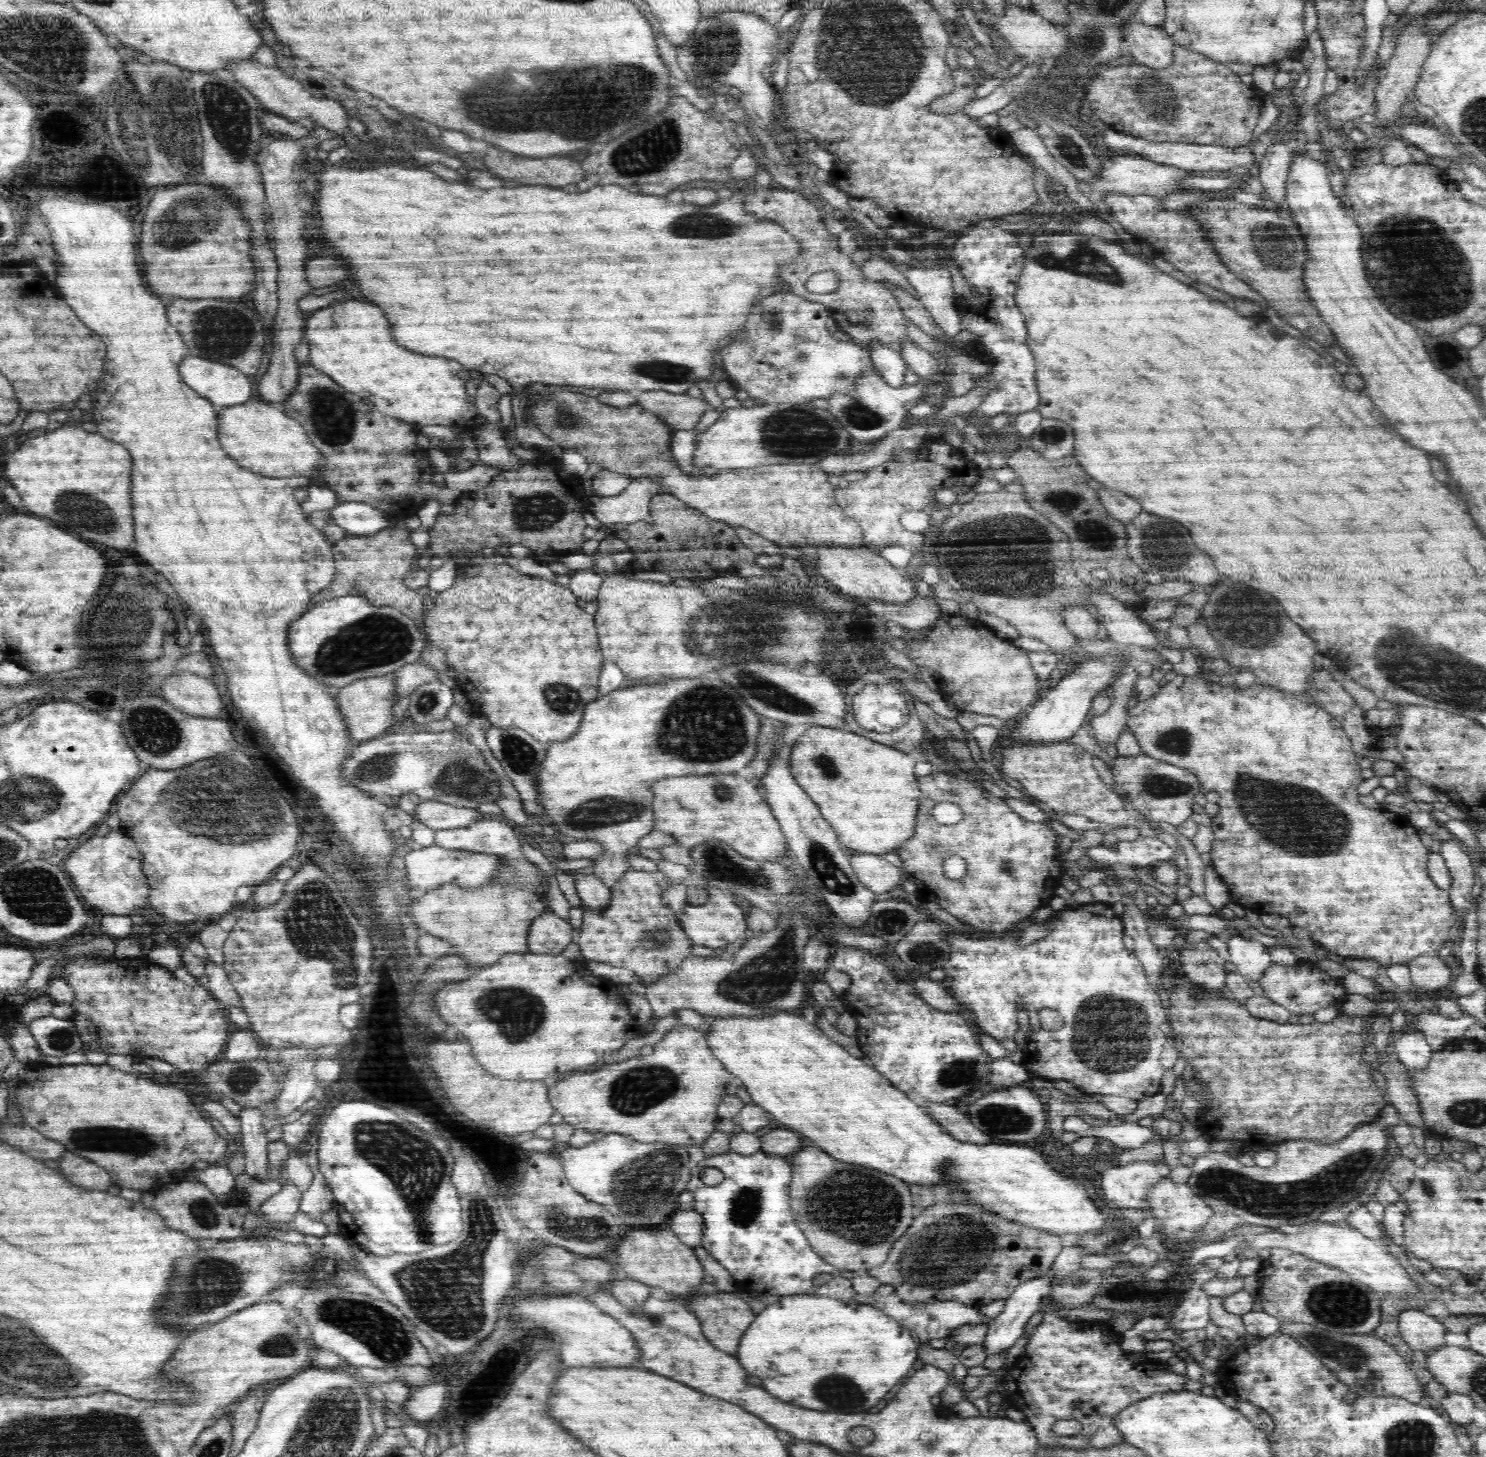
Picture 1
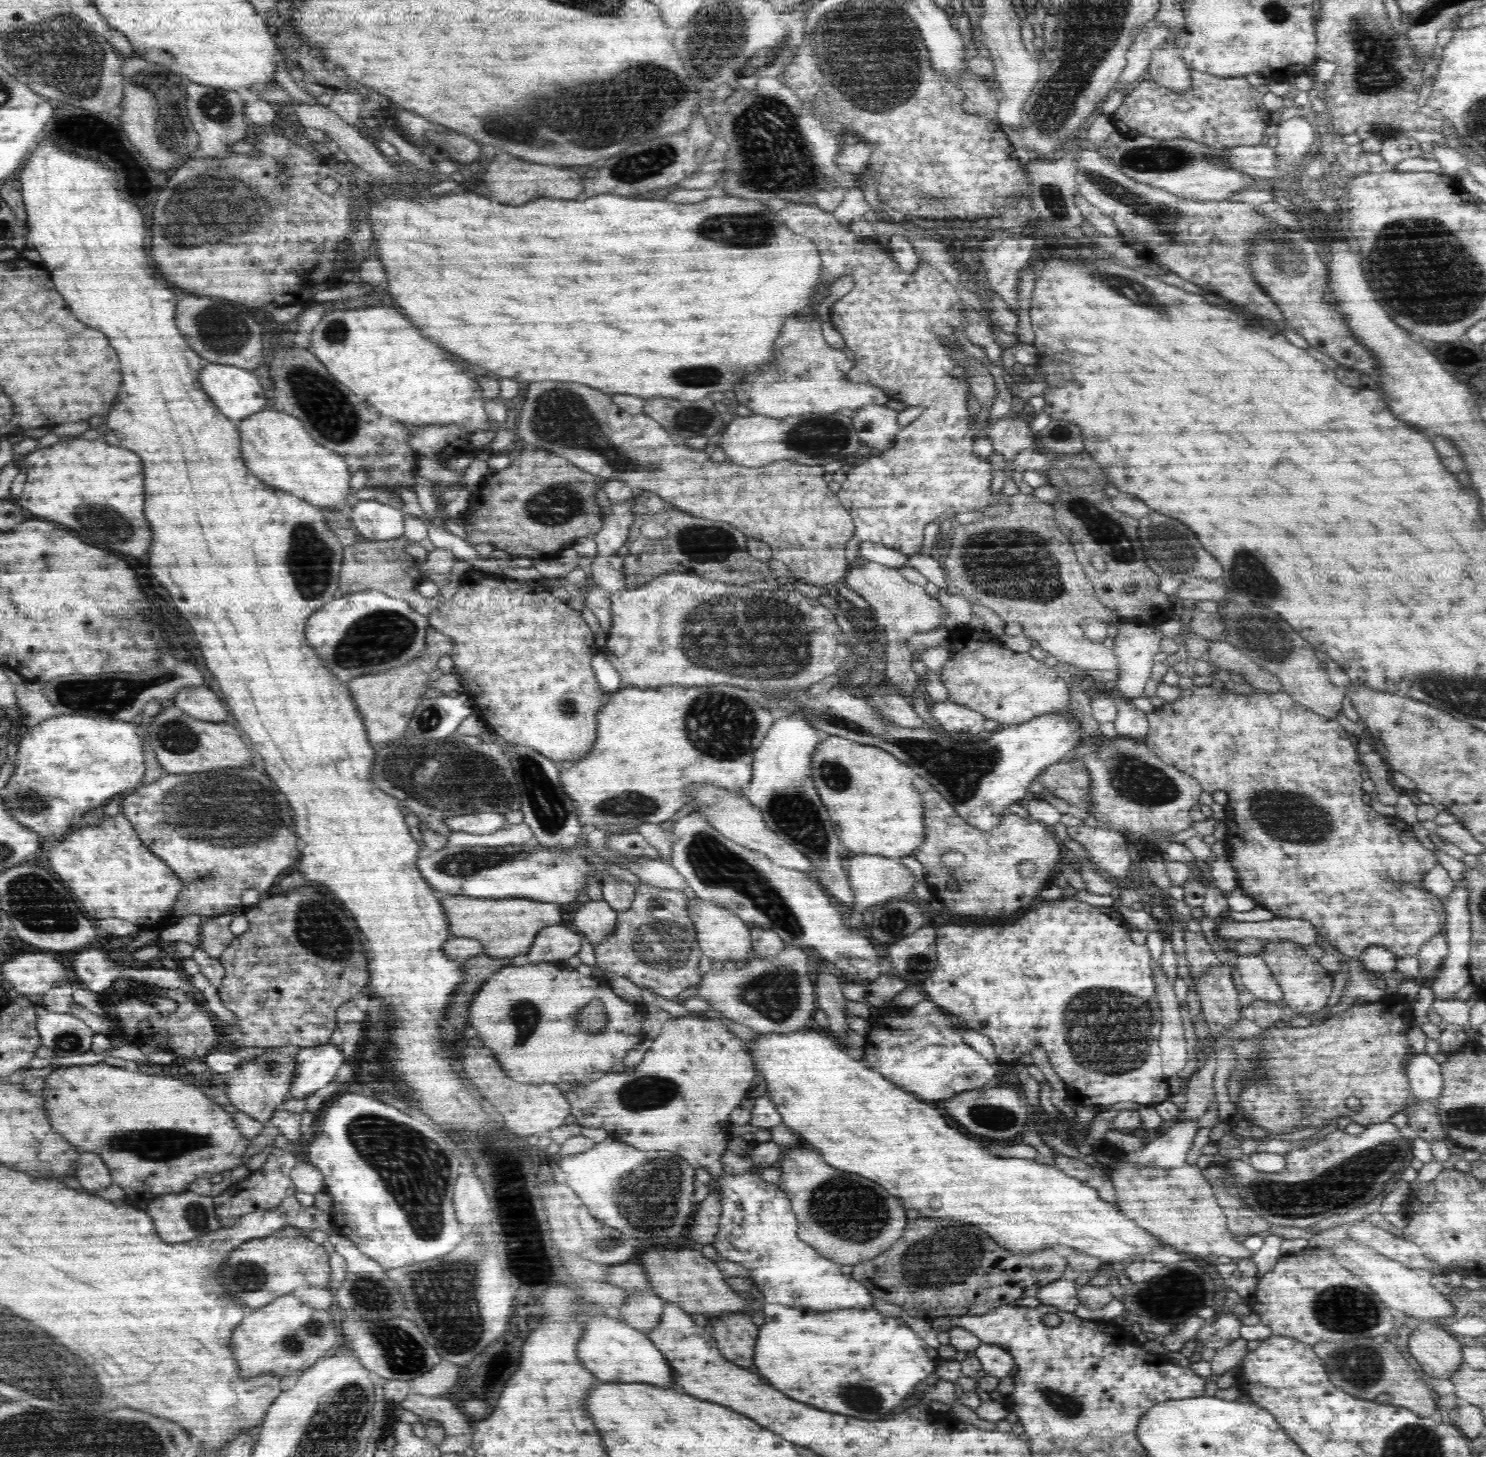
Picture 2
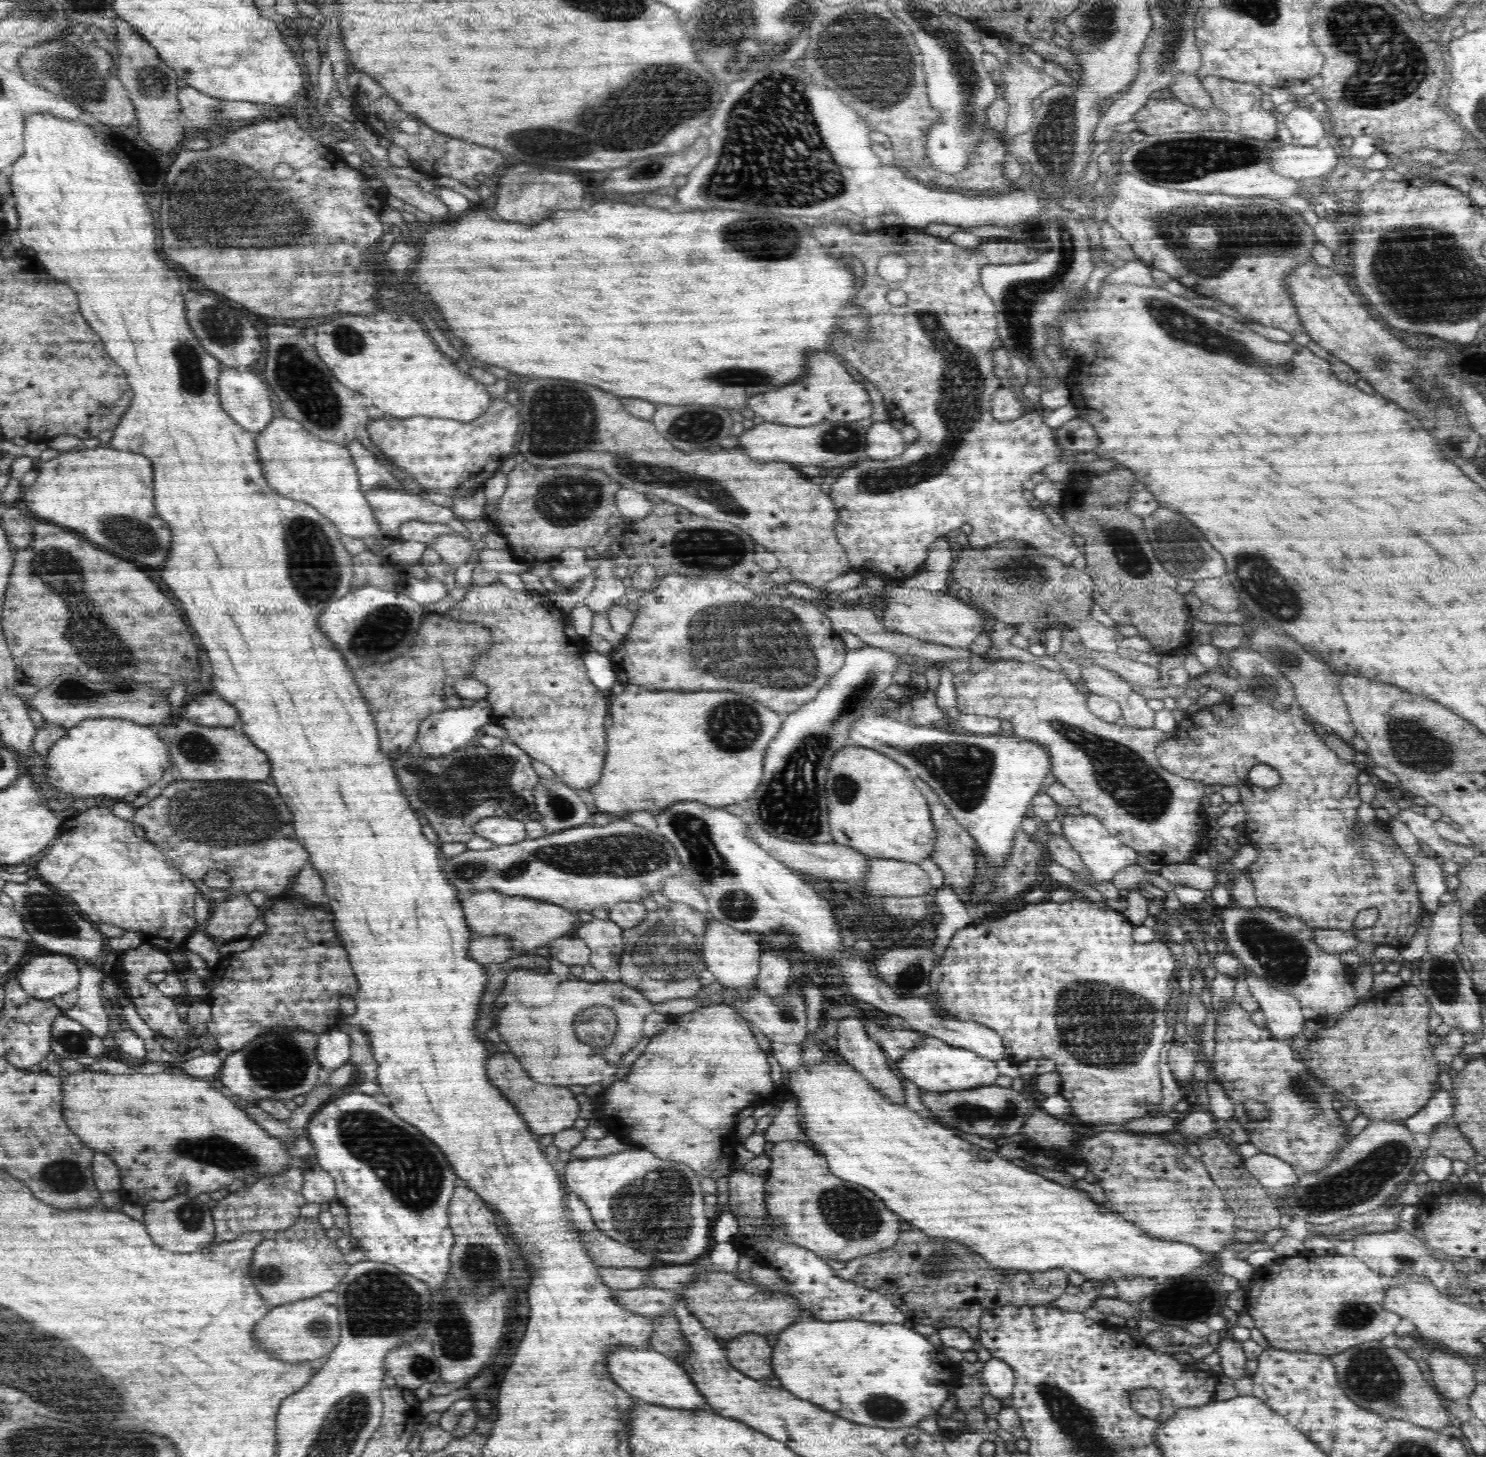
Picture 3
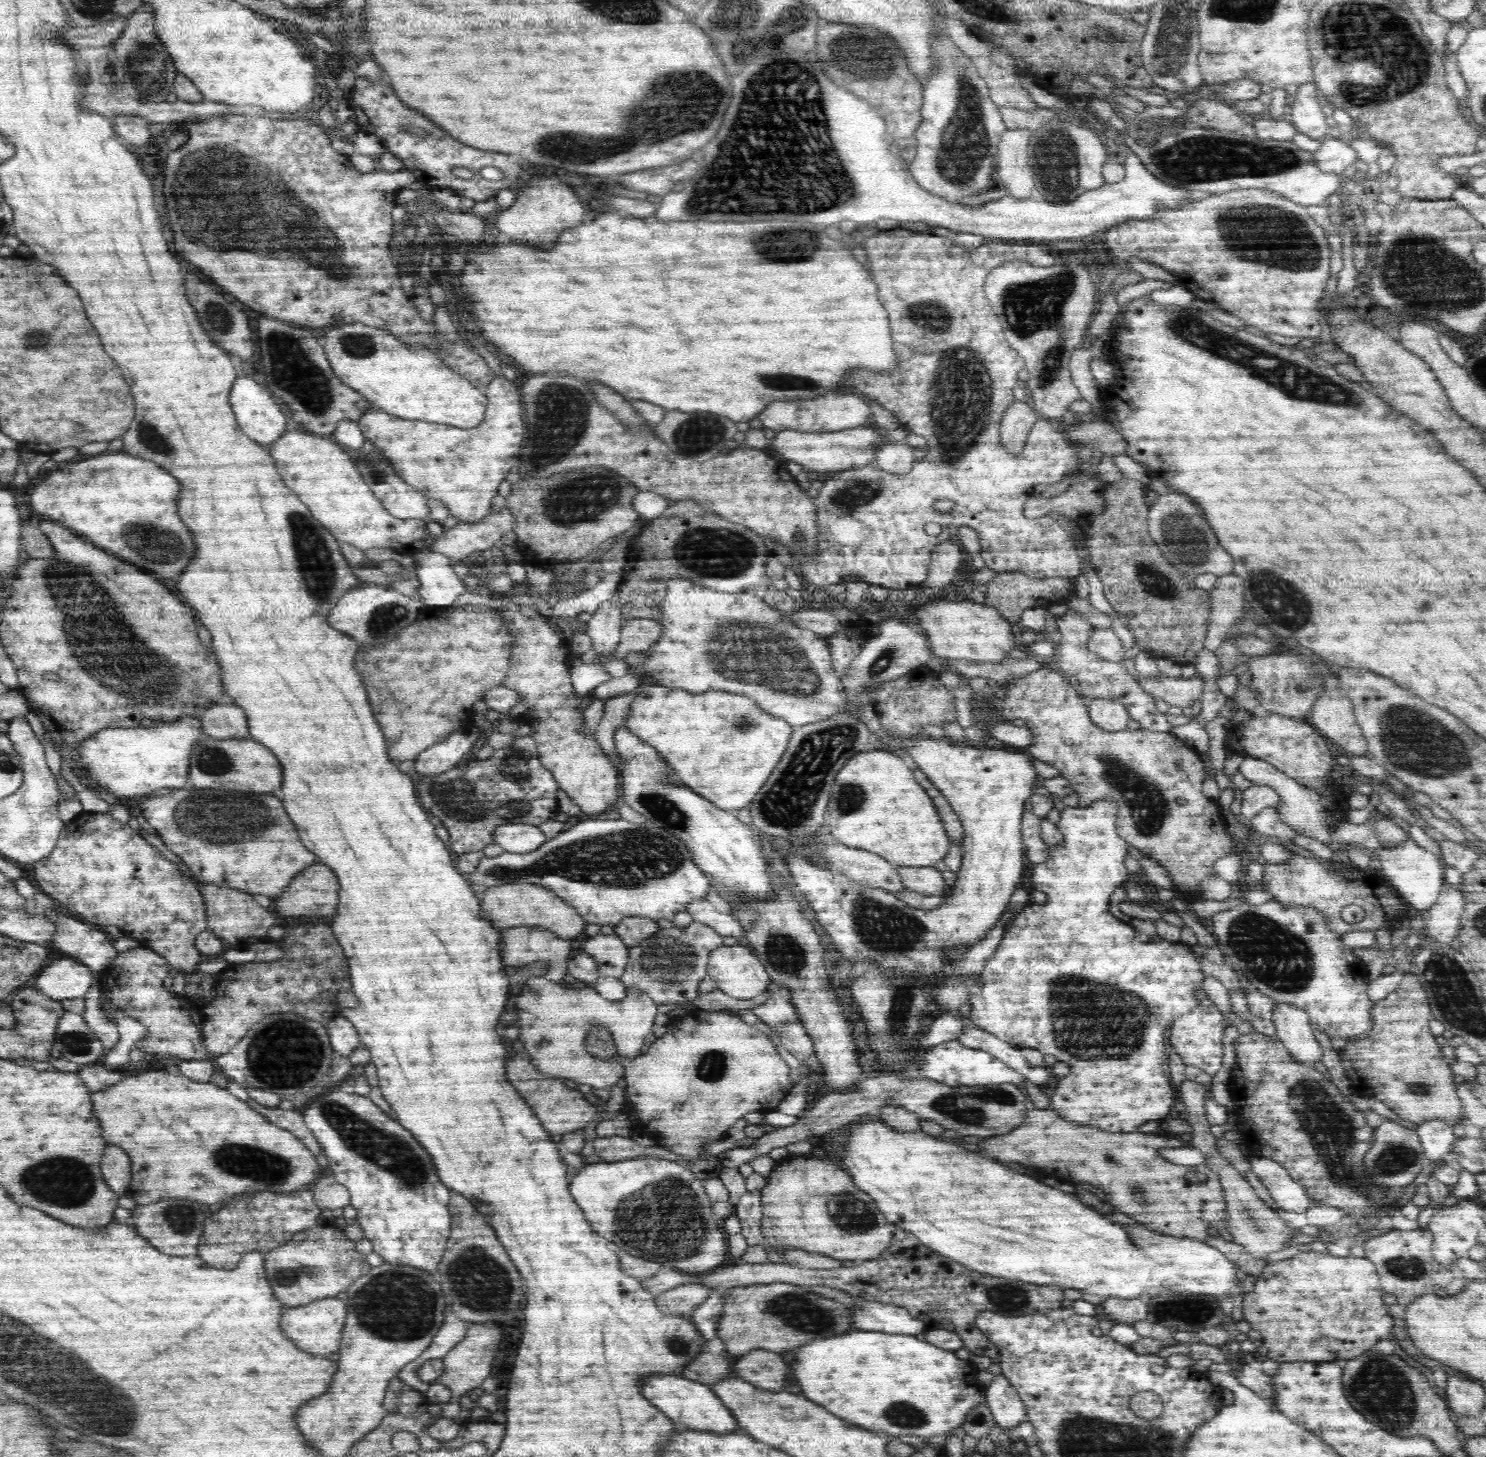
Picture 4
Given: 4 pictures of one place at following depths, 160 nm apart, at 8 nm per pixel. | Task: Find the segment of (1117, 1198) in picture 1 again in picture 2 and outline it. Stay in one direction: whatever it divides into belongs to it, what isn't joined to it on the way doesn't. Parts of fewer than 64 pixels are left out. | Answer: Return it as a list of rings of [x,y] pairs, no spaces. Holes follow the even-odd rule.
[[[1198,1119],[1176,1121],[1163,1135],[1148,1141],[1143,1149],[1124,1154],[1125,1158],[1138,1167],[1167,1169],[1184,1166],[1198,1130]]]

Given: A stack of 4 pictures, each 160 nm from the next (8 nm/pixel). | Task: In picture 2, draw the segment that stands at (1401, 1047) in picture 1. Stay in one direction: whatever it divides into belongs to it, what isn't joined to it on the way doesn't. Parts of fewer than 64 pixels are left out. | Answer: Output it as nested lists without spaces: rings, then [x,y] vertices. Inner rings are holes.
[[[1412,1052],[1406,1066],[1410,1079],[1411,1091],[1415,1100],[1437,1102],[1437,1096],[1442,1088],[1440,1063],[1434,1061],[1429,1054]]]

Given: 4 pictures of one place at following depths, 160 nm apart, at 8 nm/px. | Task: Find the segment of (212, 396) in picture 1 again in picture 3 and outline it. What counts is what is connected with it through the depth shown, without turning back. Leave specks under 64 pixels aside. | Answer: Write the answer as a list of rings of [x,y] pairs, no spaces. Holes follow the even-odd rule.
[[[223,367],[217,375],[216,386],[224,412],[247,431],[256,435],[275,416],[270,394],[266,390],[267,386],[264,386],[264,382],[256,374],[246,372],[244,368]]]

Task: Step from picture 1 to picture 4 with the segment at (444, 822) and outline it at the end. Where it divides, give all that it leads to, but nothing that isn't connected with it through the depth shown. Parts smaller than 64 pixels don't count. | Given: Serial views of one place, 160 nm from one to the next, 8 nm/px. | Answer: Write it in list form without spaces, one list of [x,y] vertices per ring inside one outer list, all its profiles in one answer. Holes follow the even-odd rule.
[[[524,823],[496,826],[493,834],[495,843],[508,852],[534,851],[548,840],[537,826]]]

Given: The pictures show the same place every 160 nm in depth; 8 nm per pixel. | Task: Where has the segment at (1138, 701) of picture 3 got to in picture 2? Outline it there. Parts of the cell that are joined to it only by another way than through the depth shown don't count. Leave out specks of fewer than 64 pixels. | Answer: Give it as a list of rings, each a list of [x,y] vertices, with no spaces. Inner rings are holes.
[[[1114,695],[1112,698],[1116,702],[1118,710],[1117,718],[1114,720],[1118,736],[1130,738],[1137,742],[1145,742],[1145,737],[1149,732],[1149,722],[1146,721],[1146,715],[1142,710],[1137,710],[1128,699]]]

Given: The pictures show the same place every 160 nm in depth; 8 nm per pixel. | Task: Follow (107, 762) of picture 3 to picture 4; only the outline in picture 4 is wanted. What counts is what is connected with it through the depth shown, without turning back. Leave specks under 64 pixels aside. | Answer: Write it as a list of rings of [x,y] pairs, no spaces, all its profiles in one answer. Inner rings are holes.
[[[196,718],[176,724],[158,722],[152,728],[102,728],[79,744],[82,745],[80,762],[84,762],[86,770],[94,768],[98,774],[92,778],[118,796],[139,798],[161,788],[185,788],[189,786],[189,752],[200,734],[202,730]]]

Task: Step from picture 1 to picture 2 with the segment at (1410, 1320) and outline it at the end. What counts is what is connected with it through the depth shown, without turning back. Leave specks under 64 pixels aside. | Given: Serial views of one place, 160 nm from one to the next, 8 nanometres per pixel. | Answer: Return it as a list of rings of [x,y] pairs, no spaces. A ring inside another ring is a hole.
[[[1440,1327],[1425,1331],[1418,1328],[1408,1338],[1410,1354],[1420,1363],[1421,1368],[1432,1378],[1449,1380],[1449,1374],[1462,1362],[1462,1344],[1451,1332]]]

